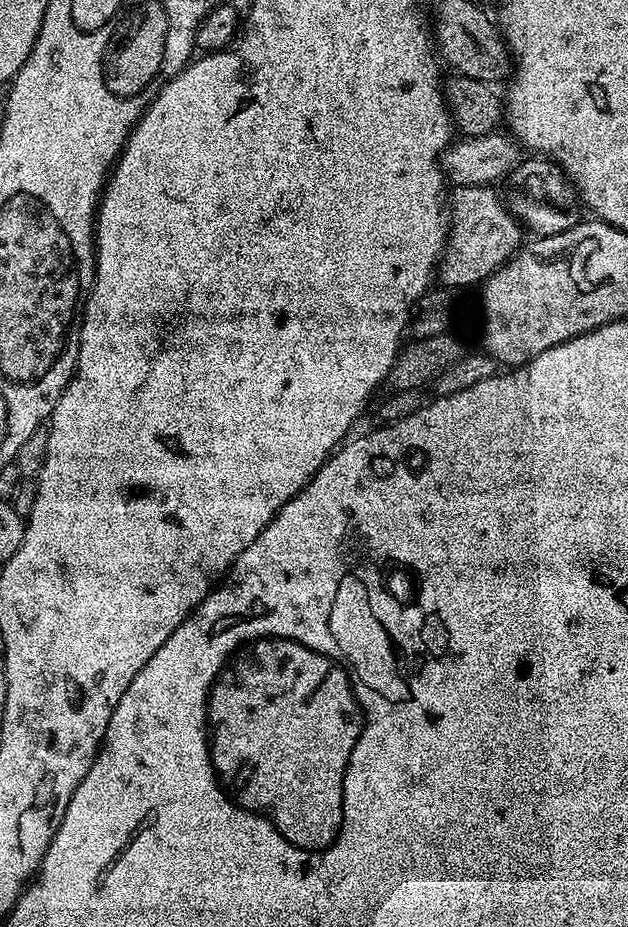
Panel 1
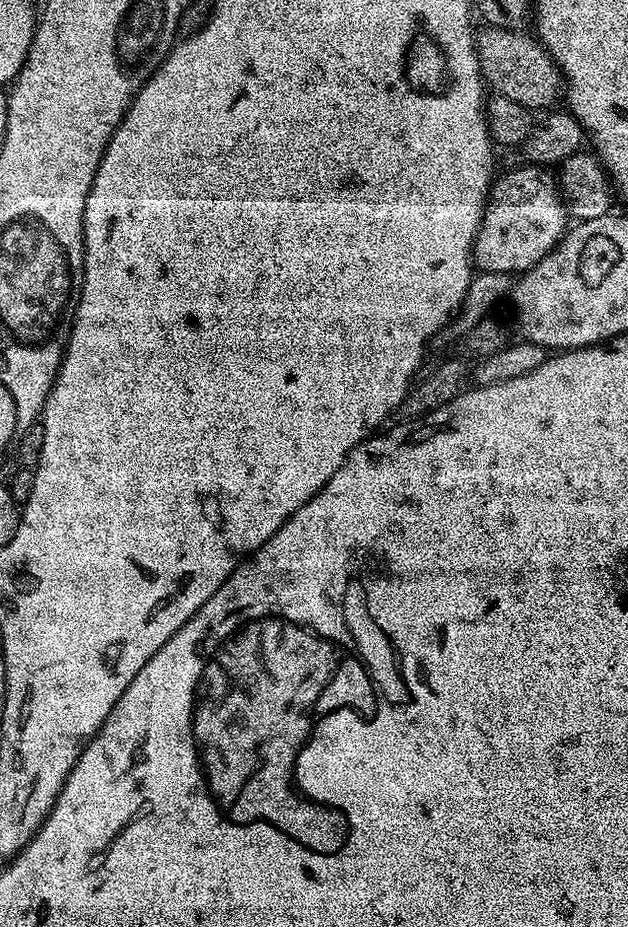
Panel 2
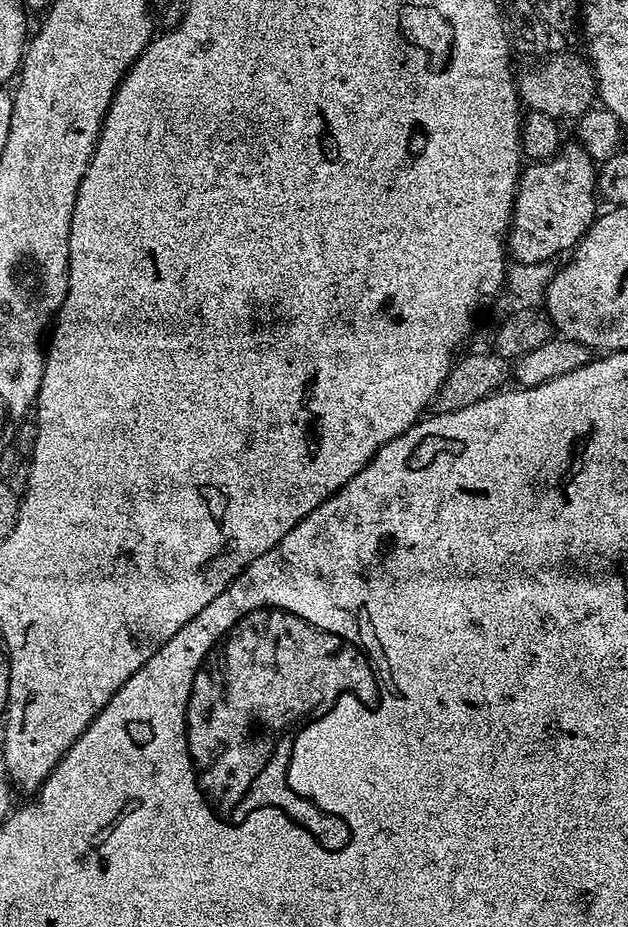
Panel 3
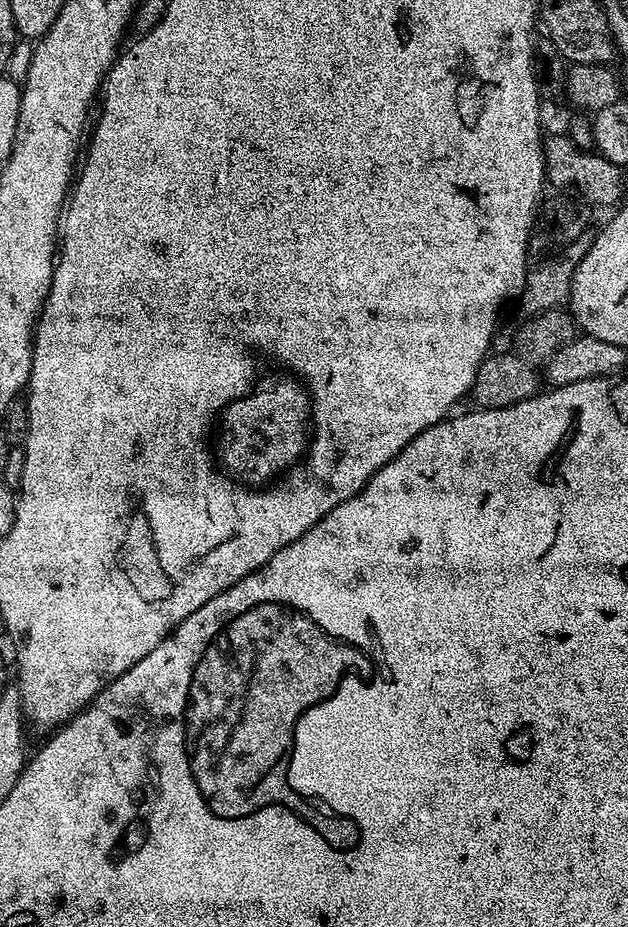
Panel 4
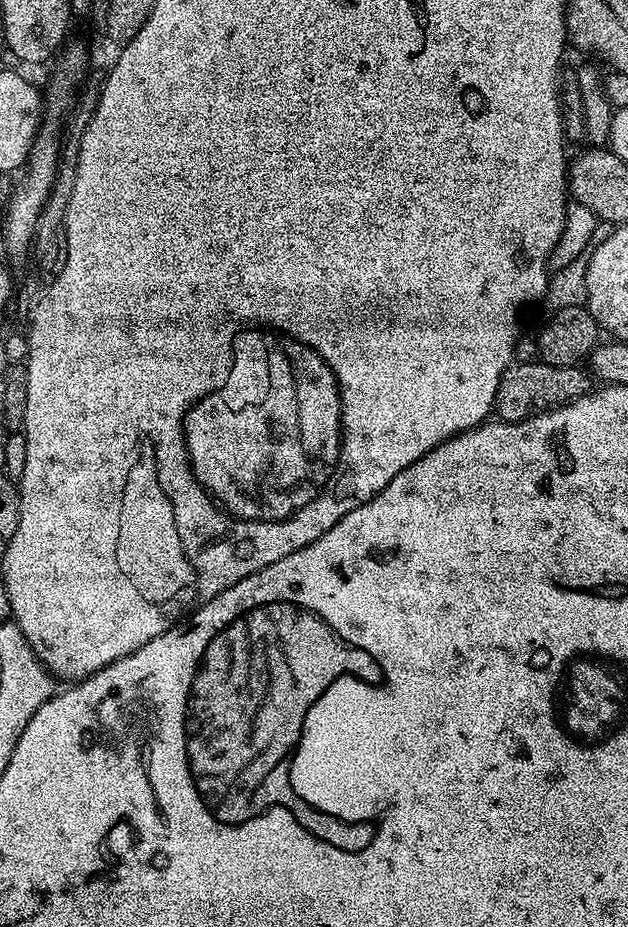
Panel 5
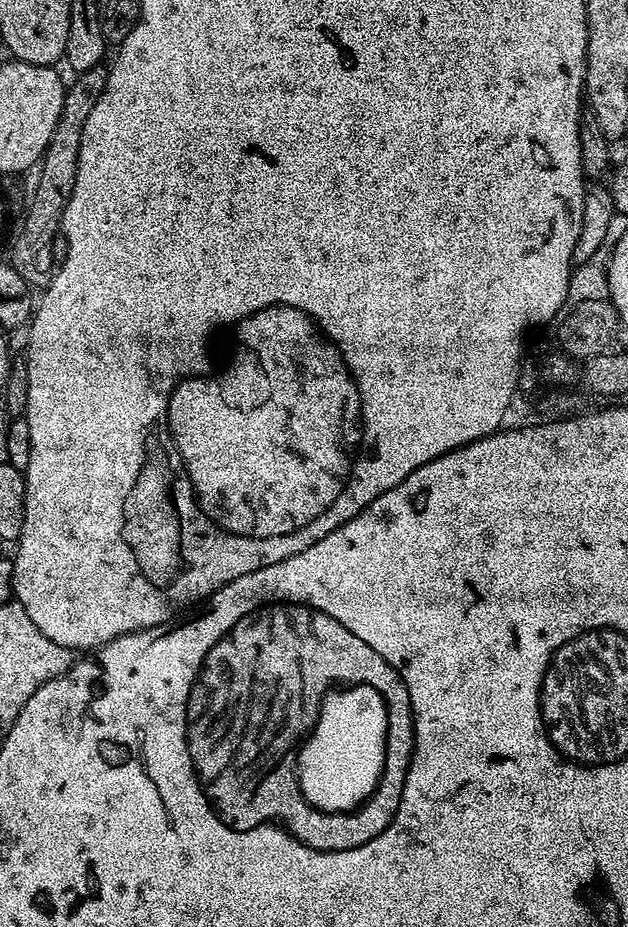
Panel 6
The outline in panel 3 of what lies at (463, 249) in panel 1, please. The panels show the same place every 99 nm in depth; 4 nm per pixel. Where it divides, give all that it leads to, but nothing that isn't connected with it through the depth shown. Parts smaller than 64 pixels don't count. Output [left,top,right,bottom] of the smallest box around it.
[506,141,598,264]

